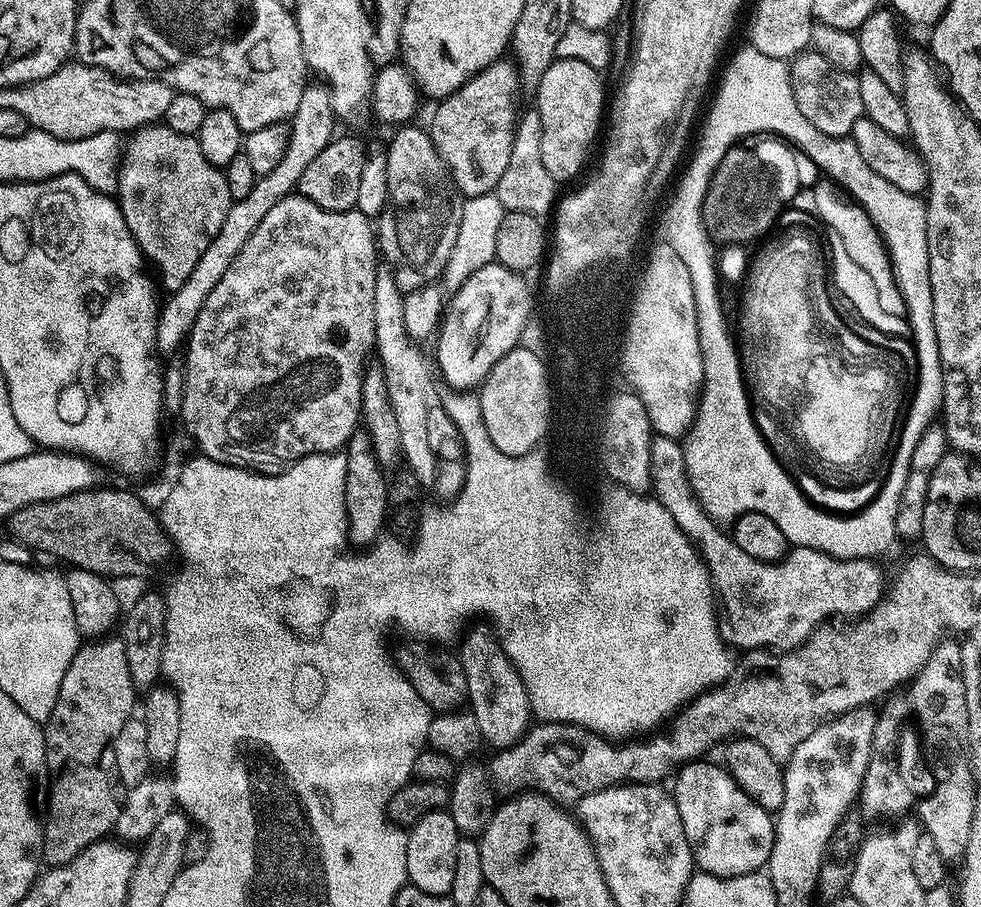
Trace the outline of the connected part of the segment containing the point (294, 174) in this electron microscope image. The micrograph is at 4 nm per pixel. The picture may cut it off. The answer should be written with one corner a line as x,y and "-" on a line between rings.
312,82
302,90
298,110
294,110
290,121
290,135
286,154
282,154
282,162
278,162
278,166
274,166
270,174
259,177
254,182
254,190
250,190
246,198
233,200
230,210
226,210
222,230
214,234
210,246
206,246
202,258
198,258
198,263
194,265
190,278
186,278
186,282
182,282
182,286
178,286
178,290
167,297
169,300
165,304
163,301
159,305
156,318
156,347
161,353
175,353
179,349
176,347
179,344
181,347
187,341
206,298
210,298
210,290
218,286
219,279
230,268
230,262
238,256
238,250
245,245
246,238
254,232
258,222
270,212
271,207
299,189
306,166
310,166
310,162
314,162
314,158
318,158
318,154
322,154
322,150
326,150
328,143
334,139
335,132
332,131
336,128
338,113
332,109
331,91
323,83
320,84

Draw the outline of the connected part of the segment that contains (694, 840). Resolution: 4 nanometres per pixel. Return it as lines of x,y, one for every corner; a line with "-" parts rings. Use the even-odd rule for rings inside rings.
704,758
691,761
675,773
677,776
674,799
678,806
678,814
682,818
682,830
686,830
686,838
692,848
695,867
700,872
708,872
721,878
745,876
751,872
761,871
770,858
772,848
768,845
768,832
774,827
773,817
740,789
727,768
719,763
707,764
706,761

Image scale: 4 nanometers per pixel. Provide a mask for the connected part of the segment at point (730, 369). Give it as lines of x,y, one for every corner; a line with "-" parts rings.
745,46
740,48
732,56
732,61
724,68
724,77
720,80
720,89
712,100
712,109
704,120
704,129
700,132
700,145
692,158
696,162
721,157
725,147
732,141
732,136
740,136
743,132
751,132
752,128
781,128
800,141
804,148
816,156
816,160
824,164
834,176
838,178
841,189
852,188
864,204
868,217
879,230
880,237
884,239
888,249
888,255
892,262
892,273
896,275
896,284
900,287
900,296
904,300
904,308
908,318
908,324
912,327
912,340
918,342
920,378
916,382
916,396
912,399
912,405
908,411
908,417
904,423
904,429
900,435
899,456
896,459
894,471
890,475
887,488
883,495
874,498
870,506
861,509
855,519
831,519
830,514
823,513
820,509
808,505
801,495
796,493
796,488
784,480
784,472
772,464
772,456
764,452
764,444
756,440
756,432
752,432
752,424
748,424
748,411
744,405
743,392
740,392
740,377
737,375
736,358
732,354
732,345
728,342
725,333
727,318
724,316
726,307
722,302
721,292
716,288
712,279
711,248
708,241
704,240
704,229
699,229
700,195
704,193
706,182
709,181
710,170
701,167
696,176
686,175
682,184
676,188
668,209
664,212
664,236
663,239
670,246
674,246
678,258
686,265
686,271
690,274
690,286
694,286
694,306
698,318
698,346
702,350
702,366
704,367
704,387
696,405
696,421
688,429
682,440
684,450
684,462
688,480
692,483
697,496
700,497
704,511
717,522
735,522
742,514
747,512
761,512
766,518
774,518
782,526
797,524
800,528
828,528
828,545
826,551
829,556
837,556
839,560
858,560
861,558
879,557
879,552
884,552
891,546
892,540
897,539
896,515
898,514
898,498
902,498
902,486
906,486
906,474
910,470
910,458
914,455
914,446
918,446
918,440
929,427
934,424
938,413
944,403
944,383
942,382
942,366
938,358
938,342
934,334
934,298
930,294
930,258
928,257
928,243
926,242
926,204
915,192
900,190
894,186
894,182
888,182
878,174
878,170
872,170
866,158
858,150
856,143
848,136
831,136
818,130
814,122
810,122
798,110
798,102
794,102
792,93
792,73
789,65
783,59
762,54
762,50

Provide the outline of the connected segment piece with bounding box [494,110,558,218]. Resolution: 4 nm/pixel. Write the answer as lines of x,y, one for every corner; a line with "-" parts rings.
534,110
521,115
516,121
516,133
512,143
510,162
506,162
506,170
502,170
502,178
498,178
495,196
502,202
505,212
522,211
525,214
544,218
553,211
558,200
558,182
550,178
546,165
542,163
542,118

